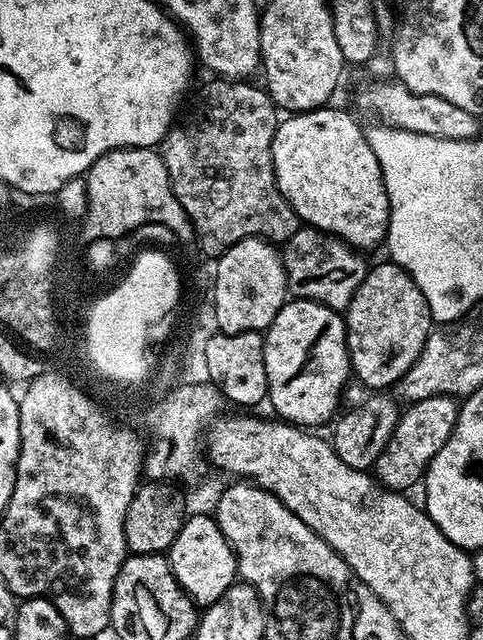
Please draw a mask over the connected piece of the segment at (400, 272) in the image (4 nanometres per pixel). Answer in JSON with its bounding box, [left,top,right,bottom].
[344,261,432,389]

